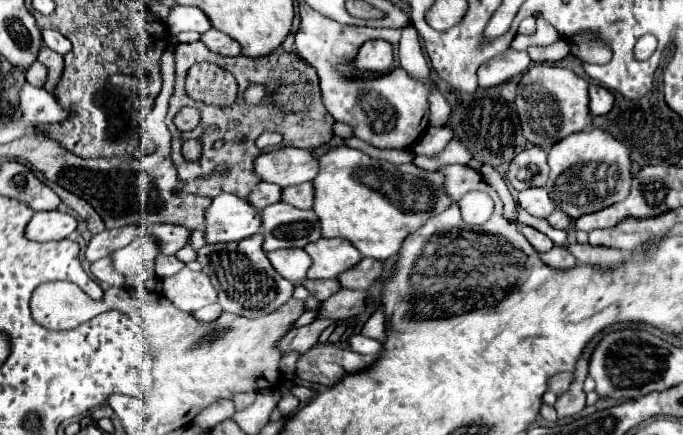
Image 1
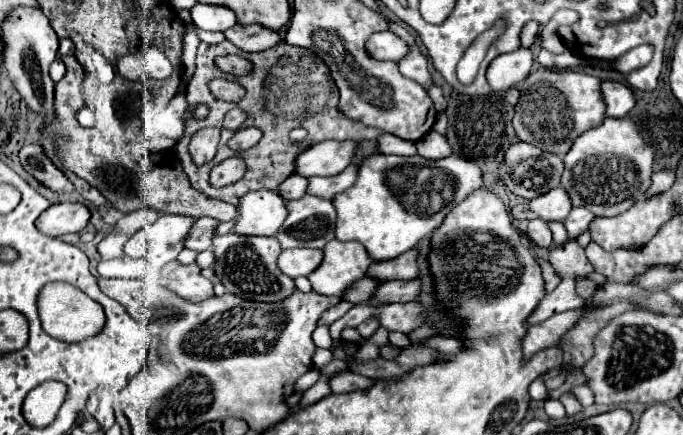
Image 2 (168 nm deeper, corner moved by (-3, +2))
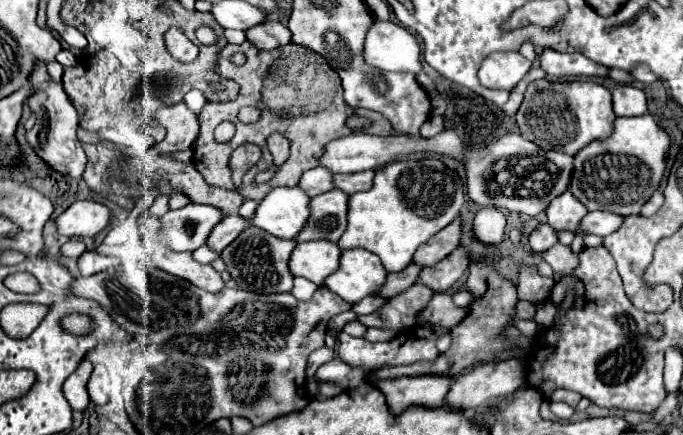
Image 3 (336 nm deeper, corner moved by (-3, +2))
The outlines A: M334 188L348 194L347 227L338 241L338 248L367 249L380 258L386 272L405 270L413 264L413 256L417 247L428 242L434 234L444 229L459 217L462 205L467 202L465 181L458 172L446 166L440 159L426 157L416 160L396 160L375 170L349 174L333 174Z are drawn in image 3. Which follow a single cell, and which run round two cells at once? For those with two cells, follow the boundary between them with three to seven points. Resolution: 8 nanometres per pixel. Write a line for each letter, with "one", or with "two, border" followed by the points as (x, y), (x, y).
A: two, border (375, 170), (369, 189), (353, 192), (348, 196)

